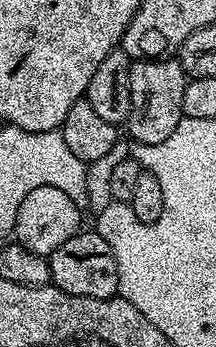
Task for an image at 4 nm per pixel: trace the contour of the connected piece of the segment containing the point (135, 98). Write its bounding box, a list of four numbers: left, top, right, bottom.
[126,58,188,145]

